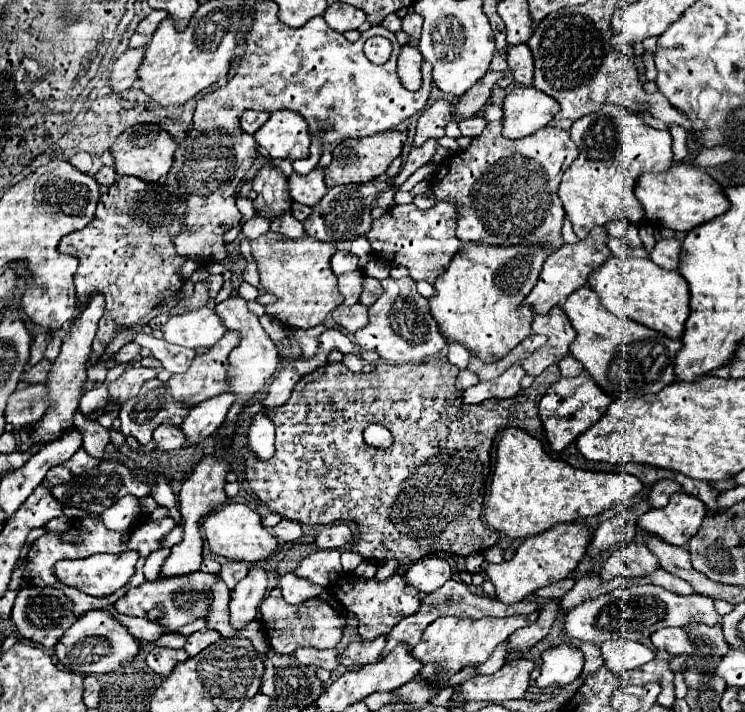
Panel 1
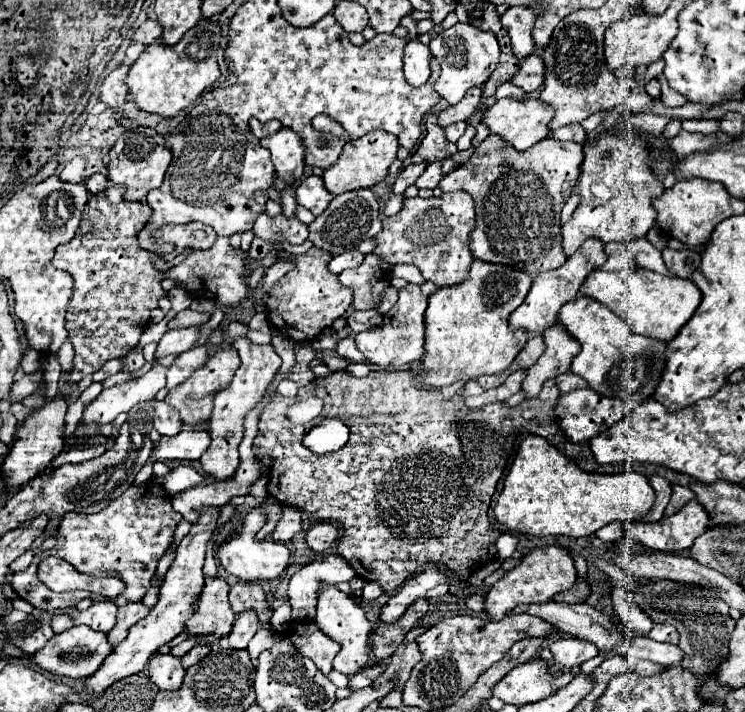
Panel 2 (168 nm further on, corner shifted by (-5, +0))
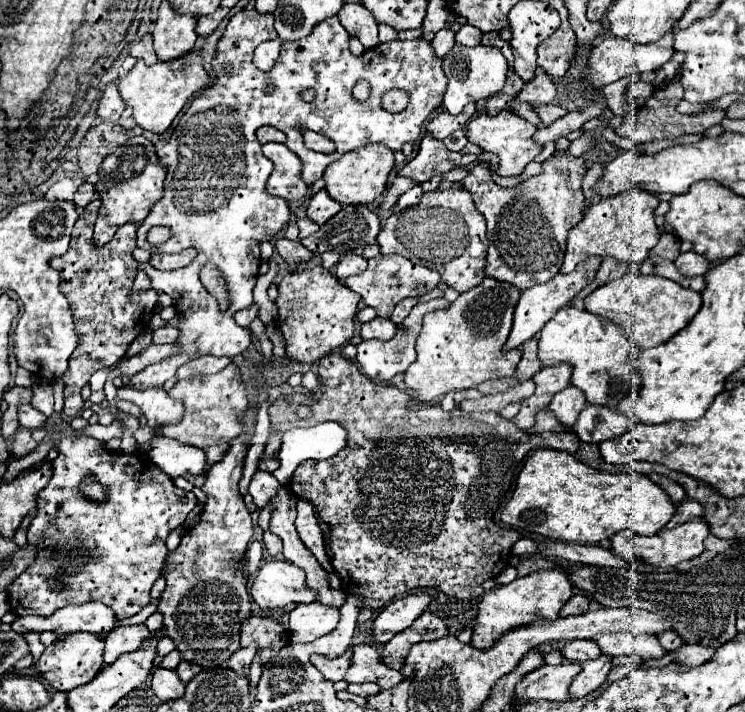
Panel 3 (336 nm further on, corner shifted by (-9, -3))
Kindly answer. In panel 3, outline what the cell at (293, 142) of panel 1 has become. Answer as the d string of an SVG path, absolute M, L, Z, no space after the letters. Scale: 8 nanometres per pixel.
M267 142L263 144L263 154L273 160L275 168L267 182L269 194L281 196L285 200L301 200L307 194L307 184L301 178L301 160L285 144Z

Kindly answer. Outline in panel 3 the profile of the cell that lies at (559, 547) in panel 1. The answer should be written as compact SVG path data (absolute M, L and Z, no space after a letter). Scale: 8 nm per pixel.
M549 568L549 570L537 570L533 574L527 574L523 578L517 578L505 586L497 586L489 592L483 594L483 600L479 602L479 612L477 612L477 624L473 630L471 644L477 648L489 648L501 634L503 630L509 630L513 626L523 626L529 624L537 618L533 616L543 616L543 618L557 618L559 610L563 604L573 596L573 584L567 578L567 572L561 568Z

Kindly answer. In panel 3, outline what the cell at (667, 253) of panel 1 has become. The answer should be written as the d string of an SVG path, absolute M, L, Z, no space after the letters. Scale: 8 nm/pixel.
M693 250L679 254L679 258L675 260L675 266L683 276L689 276L689 278L691 276L703 276L709 270L709 262Z

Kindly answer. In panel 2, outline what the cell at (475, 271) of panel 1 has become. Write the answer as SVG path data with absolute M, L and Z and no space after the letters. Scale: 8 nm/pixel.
M473 261L469 277L457 285L439 289L429 297L425 311L425 355L419 381L423 387L445 387L481 375L505 371L527 343L525 331L509 329L509 315L521 305L533 277L525 271Z

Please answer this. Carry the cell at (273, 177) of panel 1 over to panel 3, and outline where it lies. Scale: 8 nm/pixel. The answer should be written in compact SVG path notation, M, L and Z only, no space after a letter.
M275 238L275 248L277 252L285 258L287 264L293 264L297 260L309 260L313 258L313 252L307 250L299 240L287 240L287 238Z

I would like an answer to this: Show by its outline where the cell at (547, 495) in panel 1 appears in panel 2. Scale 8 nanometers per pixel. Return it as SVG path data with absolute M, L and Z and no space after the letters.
M529 435L519 447L493 513L495 519L507 525L509 531L519 531L535 537L587 537L613 521L641 521L653 503L655 491L645 475L637 471L625 471L619 475L581 471L543 437Z

